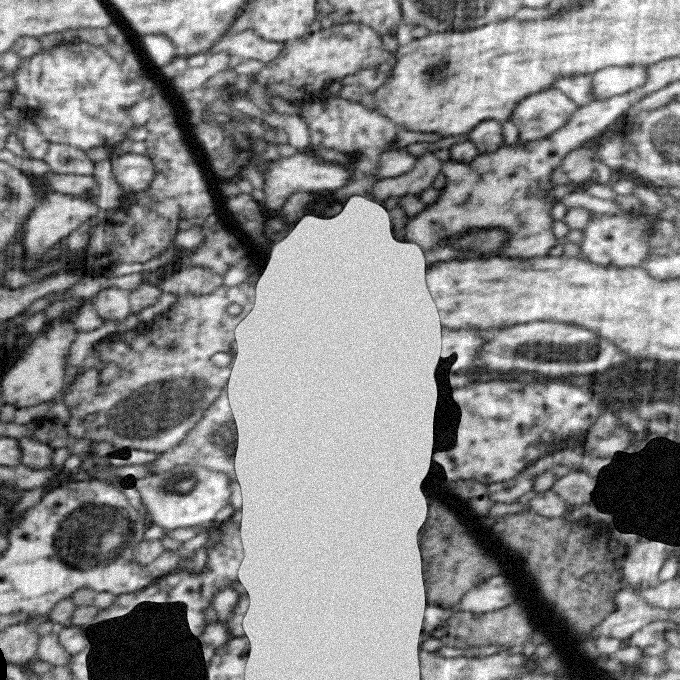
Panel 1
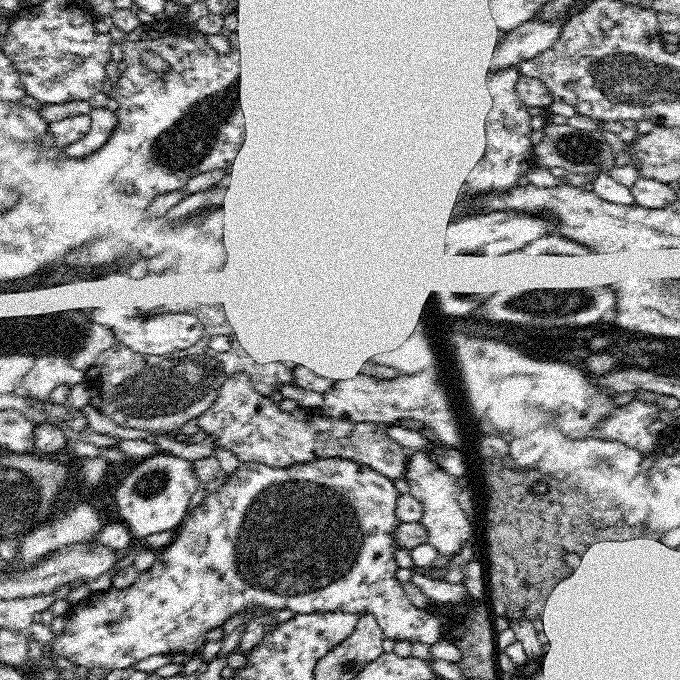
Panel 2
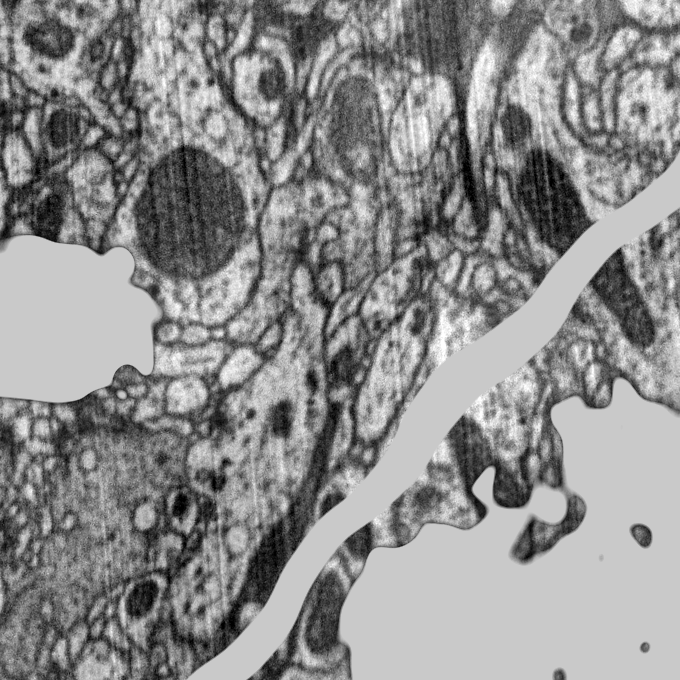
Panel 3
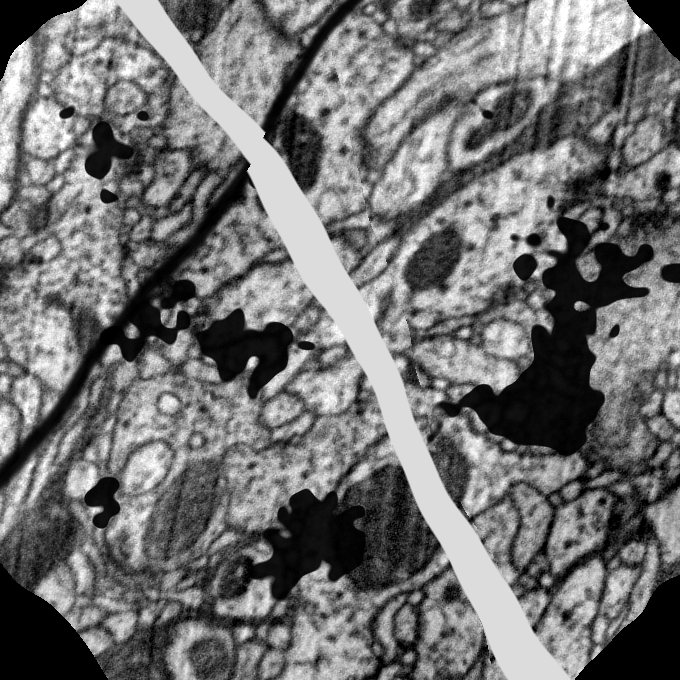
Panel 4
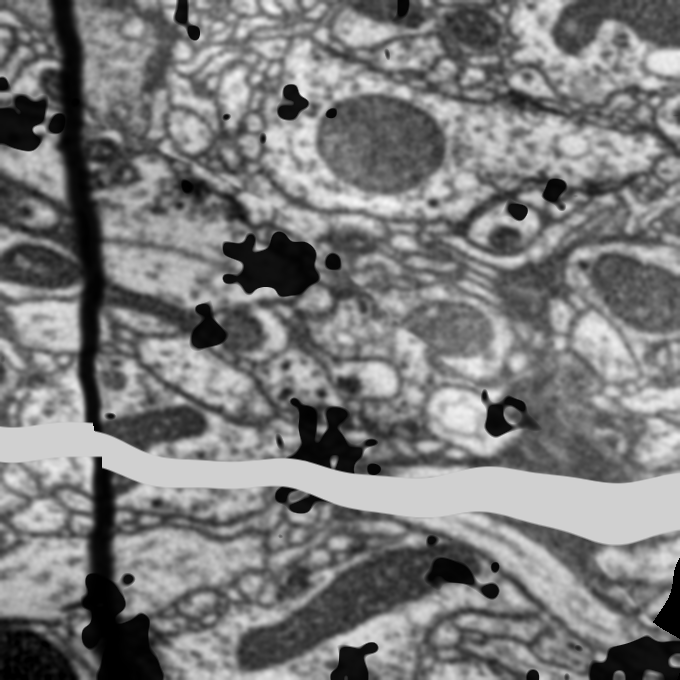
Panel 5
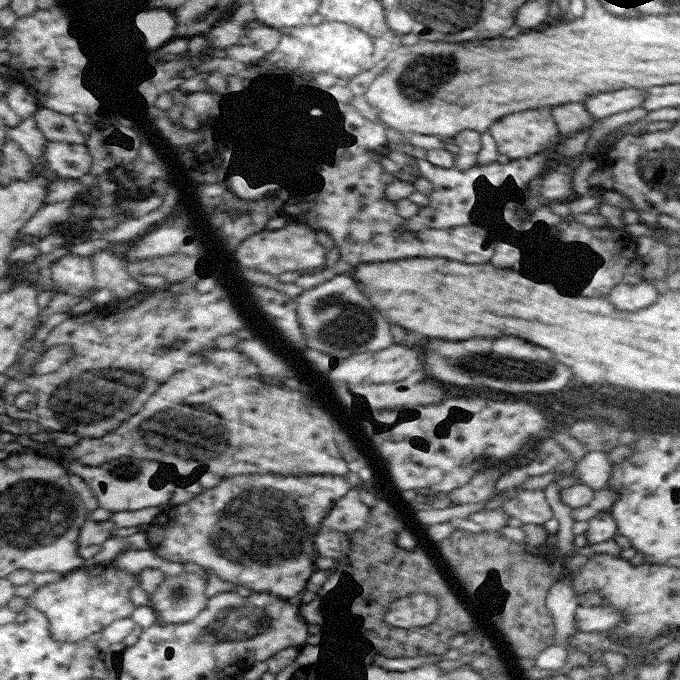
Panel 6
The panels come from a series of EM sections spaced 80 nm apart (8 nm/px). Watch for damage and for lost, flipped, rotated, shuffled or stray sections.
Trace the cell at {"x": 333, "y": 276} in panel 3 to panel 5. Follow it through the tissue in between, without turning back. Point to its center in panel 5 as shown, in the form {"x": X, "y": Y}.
{"x": 318, "y": 300}

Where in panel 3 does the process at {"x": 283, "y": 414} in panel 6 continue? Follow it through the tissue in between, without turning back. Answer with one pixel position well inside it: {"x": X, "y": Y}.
{"x": 288, "y": 214}

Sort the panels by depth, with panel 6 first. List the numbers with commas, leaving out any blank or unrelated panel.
6, 1, 4, 2, 3, 5

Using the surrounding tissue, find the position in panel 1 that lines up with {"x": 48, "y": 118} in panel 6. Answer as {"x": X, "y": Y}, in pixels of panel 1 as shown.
{"x": 63, "y": 152}

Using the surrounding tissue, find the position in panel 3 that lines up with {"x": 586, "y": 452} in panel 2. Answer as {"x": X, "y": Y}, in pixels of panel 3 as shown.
{"x": 158, "y": 590}

